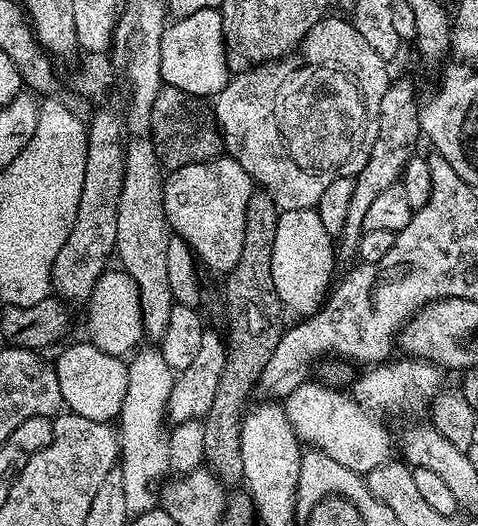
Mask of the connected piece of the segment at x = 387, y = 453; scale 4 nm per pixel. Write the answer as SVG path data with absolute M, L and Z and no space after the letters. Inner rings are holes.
M400 357L397 363L392 362L385 361L365 370L368 372L351 384L352 395L320 381L298 385L282 403L296 436L309 448L326 452L334 461L359 475L367 476L369 471L389 462L393 458L392 435L384 424L384 414L387 411L420 411L423 407L425 410L442 389L441 368L437 364L411 357Z

